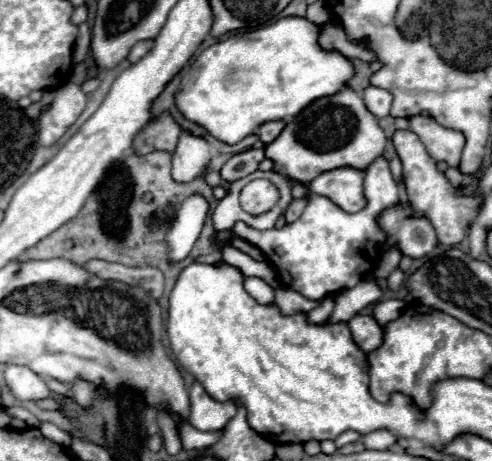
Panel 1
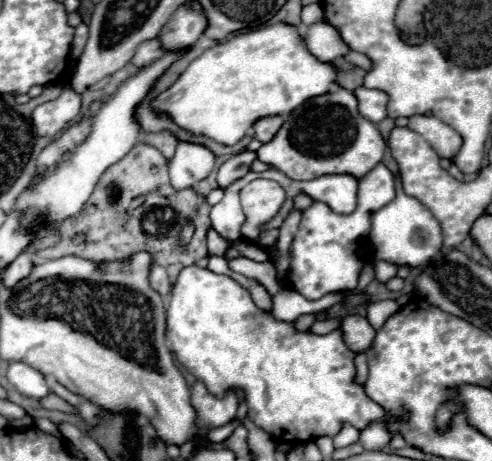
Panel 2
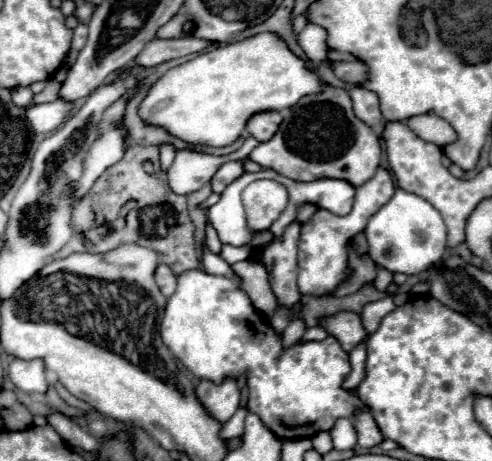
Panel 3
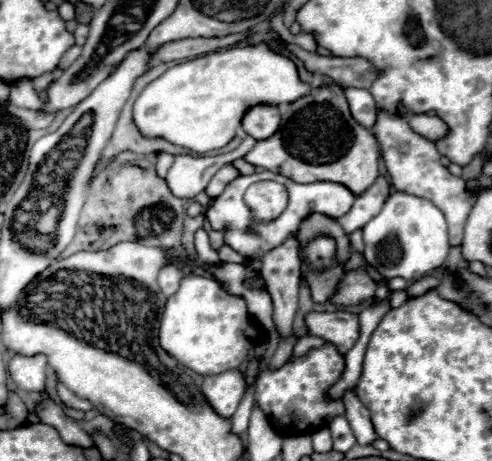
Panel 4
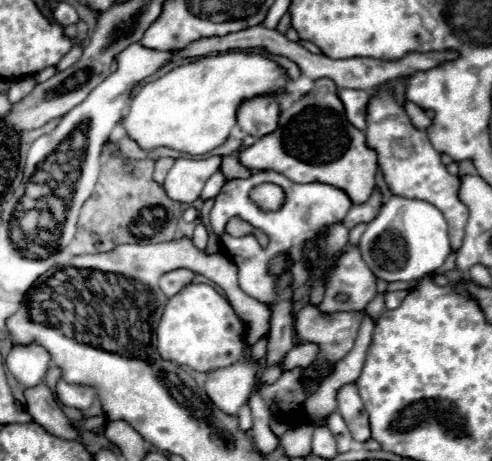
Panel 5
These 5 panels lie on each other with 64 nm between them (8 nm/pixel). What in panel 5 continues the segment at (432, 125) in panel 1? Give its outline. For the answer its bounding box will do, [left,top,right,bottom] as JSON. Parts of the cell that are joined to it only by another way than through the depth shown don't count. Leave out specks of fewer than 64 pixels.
[406,102,432,130]

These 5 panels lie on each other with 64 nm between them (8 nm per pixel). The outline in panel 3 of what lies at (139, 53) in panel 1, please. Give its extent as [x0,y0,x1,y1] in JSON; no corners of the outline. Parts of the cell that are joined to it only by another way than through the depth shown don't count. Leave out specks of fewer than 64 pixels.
[136,38,206,68]

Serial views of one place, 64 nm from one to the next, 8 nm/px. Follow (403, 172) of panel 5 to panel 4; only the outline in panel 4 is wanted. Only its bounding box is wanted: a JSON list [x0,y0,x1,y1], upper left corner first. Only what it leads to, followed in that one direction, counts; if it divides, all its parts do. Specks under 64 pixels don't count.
[372,110,476,246]

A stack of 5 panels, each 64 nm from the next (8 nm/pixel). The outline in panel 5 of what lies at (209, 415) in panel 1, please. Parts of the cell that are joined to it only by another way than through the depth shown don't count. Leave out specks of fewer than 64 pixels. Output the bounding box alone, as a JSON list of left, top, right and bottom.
[204,360,258,414]

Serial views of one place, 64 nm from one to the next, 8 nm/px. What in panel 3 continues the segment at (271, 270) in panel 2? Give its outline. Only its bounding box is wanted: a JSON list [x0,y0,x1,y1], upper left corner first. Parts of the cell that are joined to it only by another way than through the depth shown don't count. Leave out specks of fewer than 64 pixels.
[234,260,276,320]

